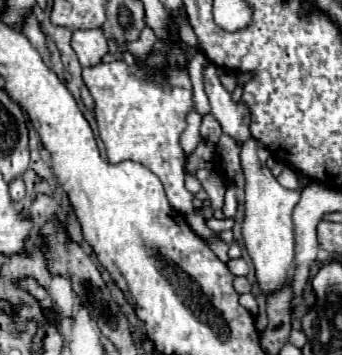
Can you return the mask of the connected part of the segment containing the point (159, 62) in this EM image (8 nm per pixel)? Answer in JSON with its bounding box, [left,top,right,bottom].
[83,41,229,263]

